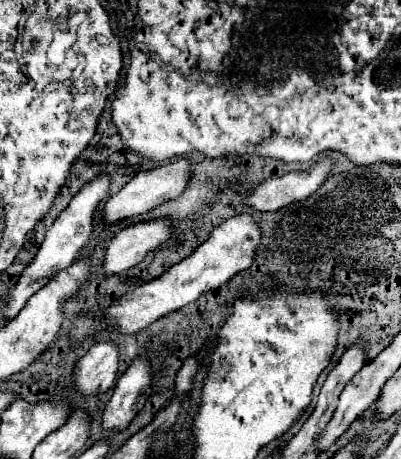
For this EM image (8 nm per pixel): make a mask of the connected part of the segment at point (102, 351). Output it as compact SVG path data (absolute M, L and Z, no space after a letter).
M112 340L98 342L78 360L74 370L74 384L86 396L106 392L116 382L118 366L118 344Z

